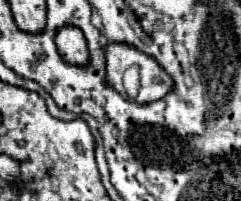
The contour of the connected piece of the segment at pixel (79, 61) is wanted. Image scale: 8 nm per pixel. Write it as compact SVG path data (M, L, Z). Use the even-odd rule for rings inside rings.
M71 26L61 28L57 32L57 50L67 64L89 66L87 42L85 42L85 36L79 28L71 28Z

